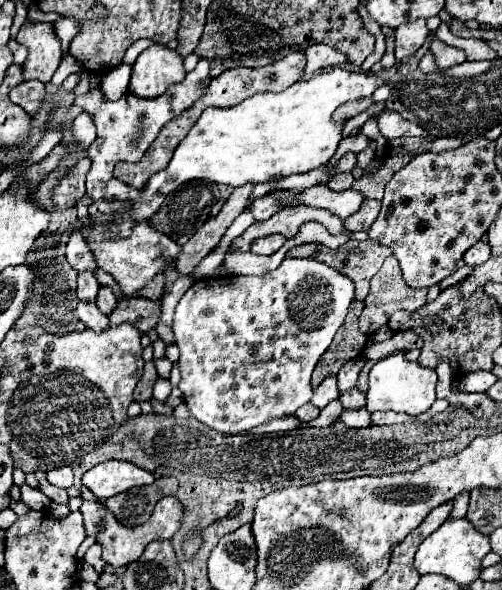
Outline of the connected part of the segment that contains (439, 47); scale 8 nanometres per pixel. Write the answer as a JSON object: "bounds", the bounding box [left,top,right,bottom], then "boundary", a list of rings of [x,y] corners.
{"bounds":[431,40,467,72],"boundary":[[[441,40],[431,42],[431,54],[435,56],[435,66],[437,66],[439,72],[445,72],[445,70],[449,70],[449,68],[453,68],[457,64],[463,64],[467,60],[463,50],[457,50],[453,46],[447,46]]]}

